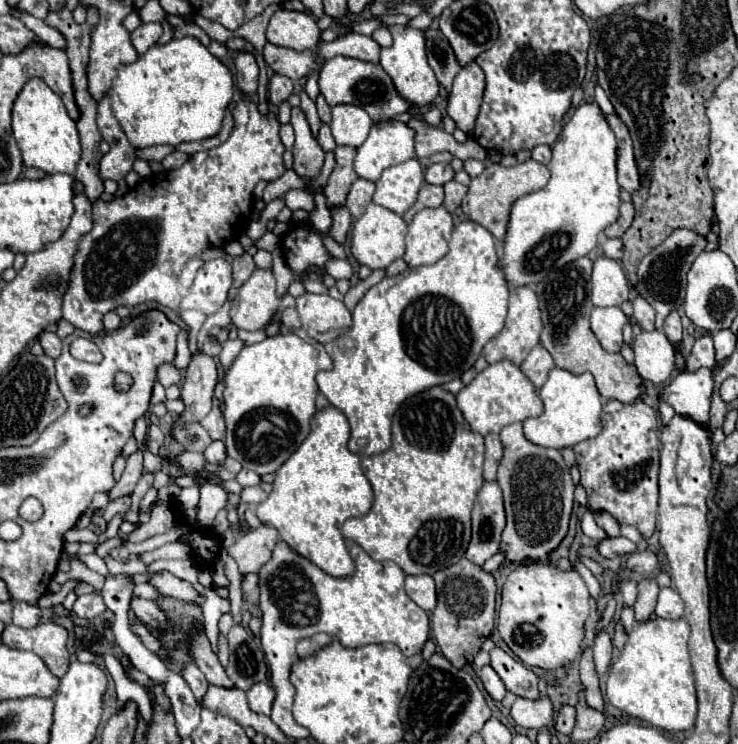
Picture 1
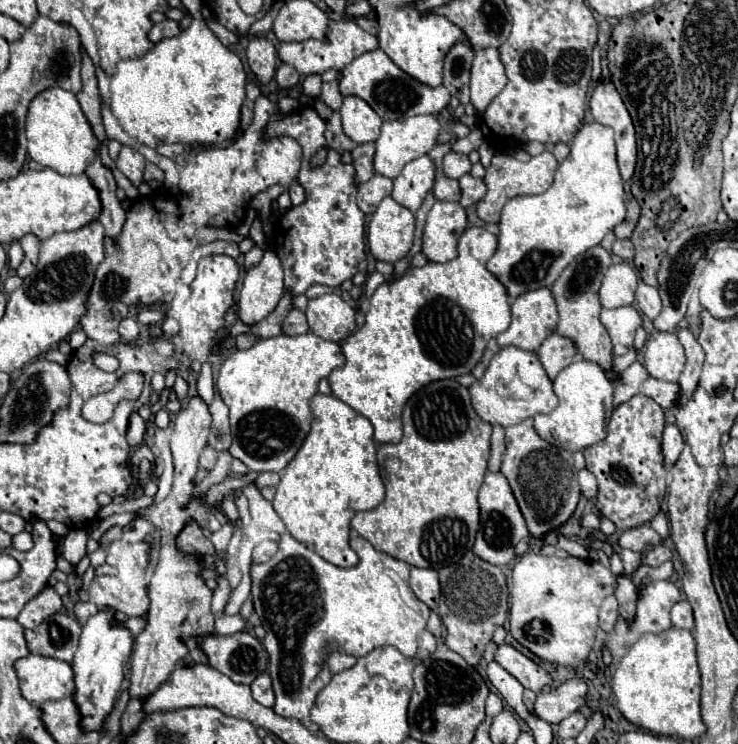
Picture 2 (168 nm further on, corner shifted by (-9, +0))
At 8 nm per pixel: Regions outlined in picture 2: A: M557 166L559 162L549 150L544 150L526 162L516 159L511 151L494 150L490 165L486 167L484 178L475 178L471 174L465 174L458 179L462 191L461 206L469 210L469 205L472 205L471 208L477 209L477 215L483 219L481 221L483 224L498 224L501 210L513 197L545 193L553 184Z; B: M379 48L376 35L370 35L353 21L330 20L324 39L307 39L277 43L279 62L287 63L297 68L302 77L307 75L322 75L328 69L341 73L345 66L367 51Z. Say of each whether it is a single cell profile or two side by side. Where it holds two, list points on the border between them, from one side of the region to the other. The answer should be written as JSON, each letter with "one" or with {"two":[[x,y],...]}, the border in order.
{"A":{"two":[[484,178],[483,182],[486,186],[486,193],[474,207]]},"B":"one"}

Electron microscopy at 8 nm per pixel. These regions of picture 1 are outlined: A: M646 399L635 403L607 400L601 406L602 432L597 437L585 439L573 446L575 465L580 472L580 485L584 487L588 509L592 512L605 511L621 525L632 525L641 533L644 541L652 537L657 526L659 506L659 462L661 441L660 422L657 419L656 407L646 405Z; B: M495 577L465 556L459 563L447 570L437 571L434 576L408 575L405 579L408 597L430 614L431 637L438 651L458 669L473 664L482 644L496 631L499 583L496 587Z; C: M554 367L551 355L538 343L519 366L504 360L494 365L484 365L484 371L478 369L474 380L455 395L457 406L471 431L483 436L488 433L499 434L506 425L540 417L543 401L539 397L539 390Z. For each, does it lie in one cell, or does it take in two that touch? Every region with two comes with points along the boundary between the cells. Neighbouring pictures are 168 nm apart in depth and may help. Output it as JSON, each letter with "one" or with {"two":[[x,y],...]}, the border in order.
{"A":"one","B":{"two":[[433,576],[437,602],[430,614]]},"C":{"two":[[519,366],[519,370],[538,392]]}}

